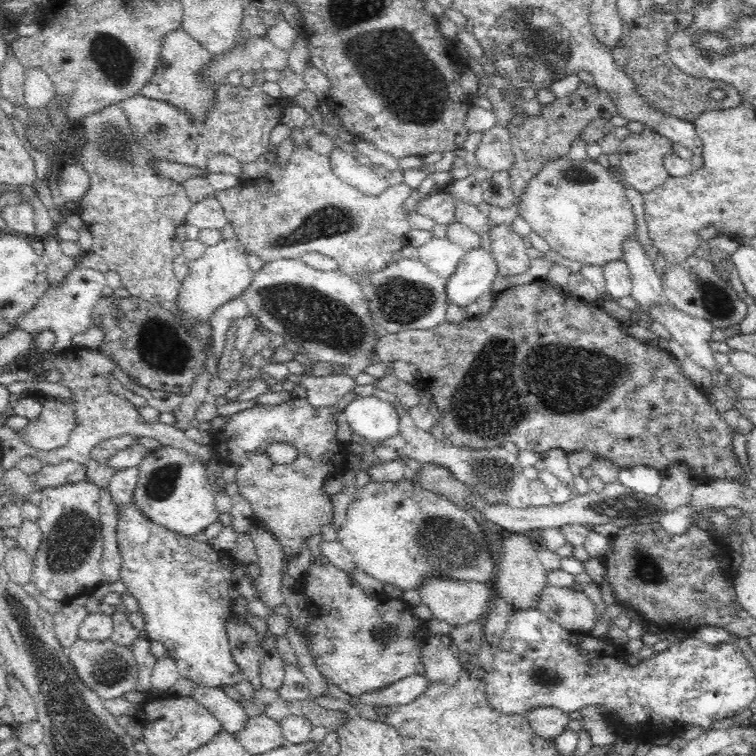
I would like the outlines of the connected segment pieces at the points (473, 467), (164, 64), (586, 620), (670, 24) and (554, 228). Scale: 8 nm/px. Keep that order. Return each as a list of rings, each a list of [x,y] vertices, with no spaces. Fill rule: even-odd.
[[[376,388],[373,396],[379,400],[388,401],[399,414],[399,434],[405,439],[404,448],[396,450],[401,456],[406,456],[421,464],[438,464],[450,469],[456,479],[466,483],[466,485],[470,486],[470,489],[474,489],[474,493],[478,497],[482,497],[486,503],[490,503],[490,505],[495,502],[506,503],[510,507],[521,509],[530,504],[529,480],[522,473],[523,468],[518,462],[517,456],[512,452],[502,447],[481,450],[467,447],[457,448],[446,439],[438,441],[428,431],[420,430],[414,424],[414,419],[394,394]]]
[[[180,25],[176,30],[163,36],[160,60],[152,78],[142,86],[140,95],[154,100],[162,100],[175,108],[185,112],[189,118],[193,118],[194,123],[212,110],[216,88],[209,80],[205,80],[201,75],[207,64],[213,57],[206,48],[202,47],[197,40],[194,40],[184,27]]]
[[[546,586],[540,592],[536,608],[550,620],[561,624],[566,630],[589,634],[596,622],[594,603],[583,591],[571,588]]]
[[[675,11],[673,13],[640,13],[636,20],[624,24],[622,38],[611,49],[611,54],[622,70],[626,72],[628,78],[636,83],[638,93],[652,103],[655,110],[680,118],[686,122],[694,122],[698,116],[710,110],[724,110],[726,108],[736,108],[743,103],[740,93],[726,82],[710,80],[708,78],[698,78],[682,72],[670,58],[667,48],[667,40],[675,32],[683,30],[692,24],[692,12]],[[710,90],[722,90],[725,92],[724,98],[715,100],[710,97]]]
[[[564,156],[545,162],[541,171],[530,179],[522,196],[519,196],[518,214],[560,256],[584,265],[604,266],[615,260],[623,260],[623,242],[636,230],[636,217],[624,192],[623,185],[614,181],[609,170],[596,159],[587,157],[585,160],[570,161]]]

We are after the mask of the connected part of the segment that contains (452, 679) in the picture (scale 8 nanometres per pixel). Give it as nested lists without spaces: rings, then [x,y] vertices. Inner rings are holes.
[[[440,635],[428,636],[421,650],[421,661],[425,666],[425,677],[430,681],[456,684],[463,669],[459,656],[453,647],[442,643]]]

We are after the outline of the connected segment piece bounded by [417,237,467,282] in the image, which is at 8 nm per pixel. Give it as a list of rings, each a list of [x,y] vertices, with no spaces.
[[[432,237],[417,248],[419,259],[444,282],[455,272],[457,264],[467,253],[459,243],[446,238]]]

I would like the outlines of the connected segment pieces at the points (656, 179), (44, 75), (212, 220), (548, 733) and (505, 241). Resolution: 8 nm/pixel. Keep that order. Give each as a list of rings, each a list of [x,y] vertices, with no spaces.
[[[645,125],[640,134],[628,134],[620,141],[620,170],[625,182],[634,190],[646,194],[668,180],[662,163],[666,154],[674,153],[673,140],[662,136],[655,128]]]
[[[32,67],[25,70],[23,91],[26,108],[32,110],[48,106],[55,96],[56,89],[47,72],[41,68]]]
[[[210,195],[192,205],[186,216],[186,223],[197,226],[199,230],[210,228],[222,231],[222,228],[228,224],[228,219],[224,215],[222,203],[214,195]]]
[[[550,706],[533,708],[525,716],[525,719],[530,723],[530,726],[534,729],[534,732],[536,732],[539,737],[554,740],[559,734],[562,734],[562,732],[568,728],[568,721],[571,718],[572,716],[566,714],[566,712]]]
[[[501,224],[489,230],[490,251],[493,254],[499,273],[504,276],[526,272],[530,258],[523,237],[511,229],[511,224]]]

